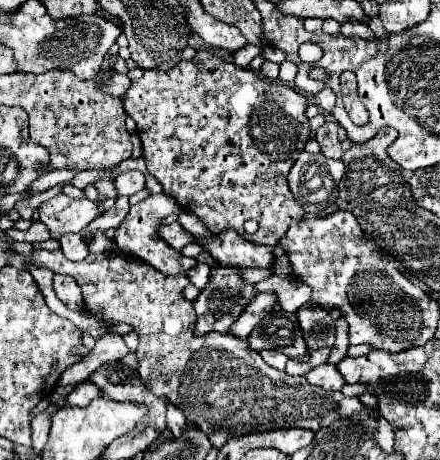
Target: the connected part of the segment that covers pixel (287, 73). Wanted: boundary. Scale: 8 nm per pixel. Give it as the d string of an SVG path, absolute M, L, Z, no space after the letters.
M288 60L280 64L280 80L282 80L284 84L292 84L296 72L298 72L298 66L296 66L296 64L292 64L292 62L288 62Z

